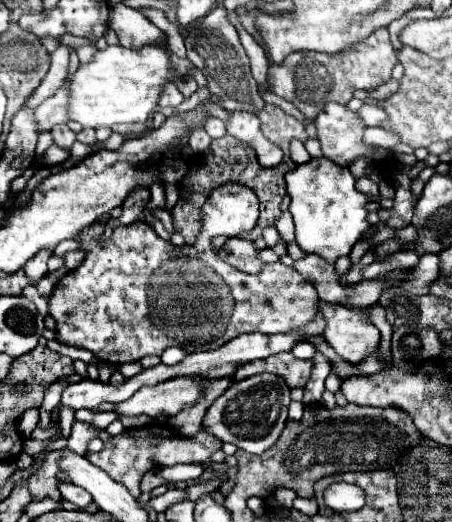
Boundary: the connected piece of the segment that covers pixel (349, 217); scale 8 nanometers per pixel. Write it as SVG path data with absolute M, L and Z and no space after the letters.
M329 160L307 162L289 170L285 174L285 182L287 182L287 194L291 196L289 212L295 222L295 238L303 252L313 252L313 254L323 256L329 262L335 262L339 256L349 254L353 244L361 238L361 234L365 234L371 228L367 220L367 208L365 208L365 204L369 204L369 198L355 188L355 176L351 174L349 168L341 168Z

